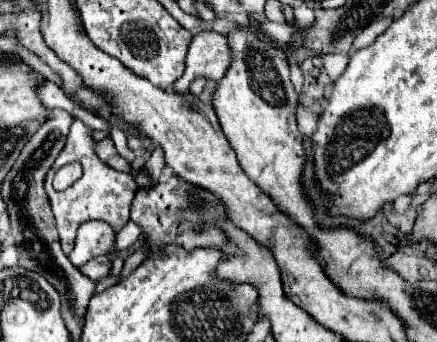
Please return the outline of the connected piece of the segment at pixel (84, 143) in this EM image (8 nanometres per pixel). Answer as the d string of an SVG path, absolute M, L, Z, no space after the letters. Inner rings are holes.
M82 122L72 124L70 134L68 134L68 142L66 142L64 150L60 152L60 156L56 158L52 170L48 172L48 178L46 178L46 192L48 192L50 204L52 204L52 212L56 216L56 226L58 226L60 244L62 244L64 254L72 252L80 224L84 224L88 220L104 220L118 234L122 230L122 226L128 224L128 220L130 220L130 204L132 204L132 198L138 190L136 182L132 180L132 176L128 172L116 172L114 168L100 164L100 158L96 156L94 146L96 146L96 142L92 140L92 130L86 128ZM74 160L78 160L84 168L82 178L72 188L68 188L64 192L54 190L52 188L52 176L56 174L58 168L62 168L64 164L74 162Z

